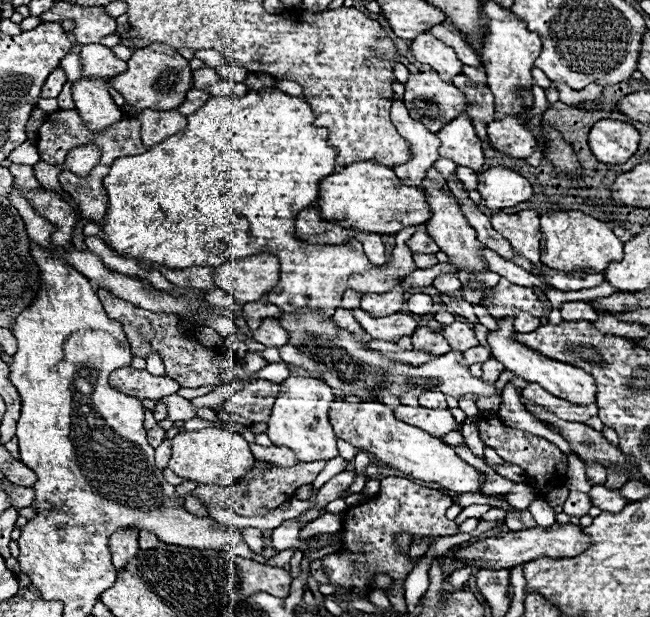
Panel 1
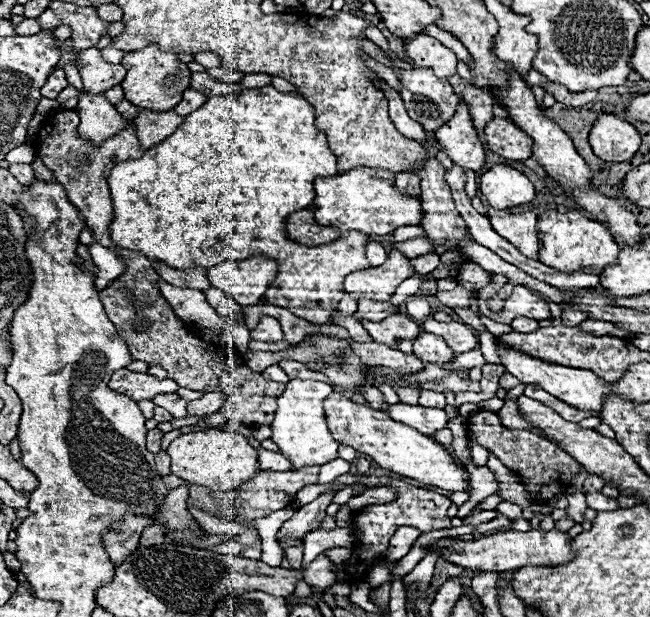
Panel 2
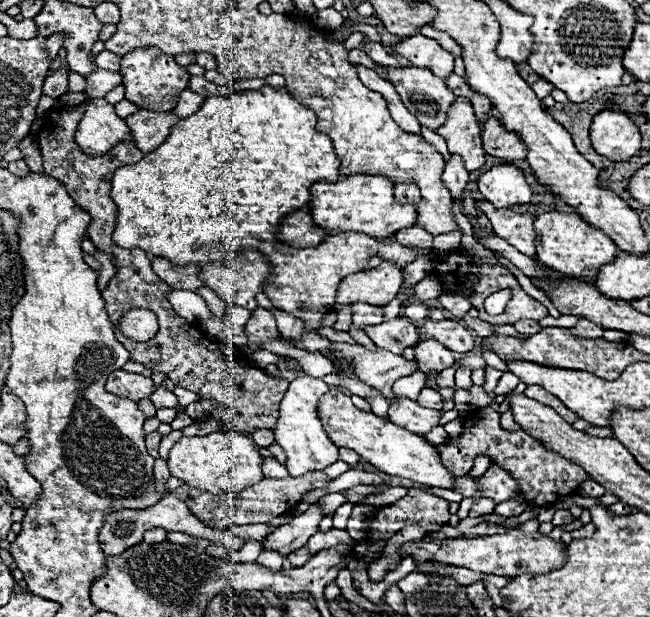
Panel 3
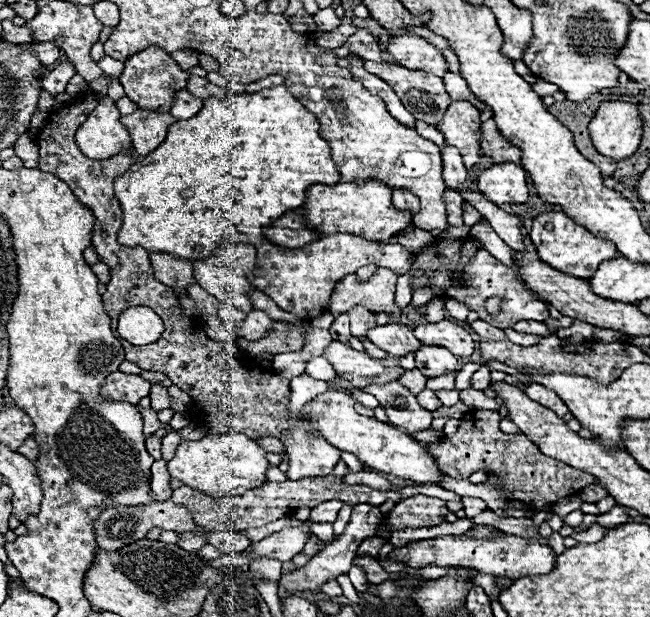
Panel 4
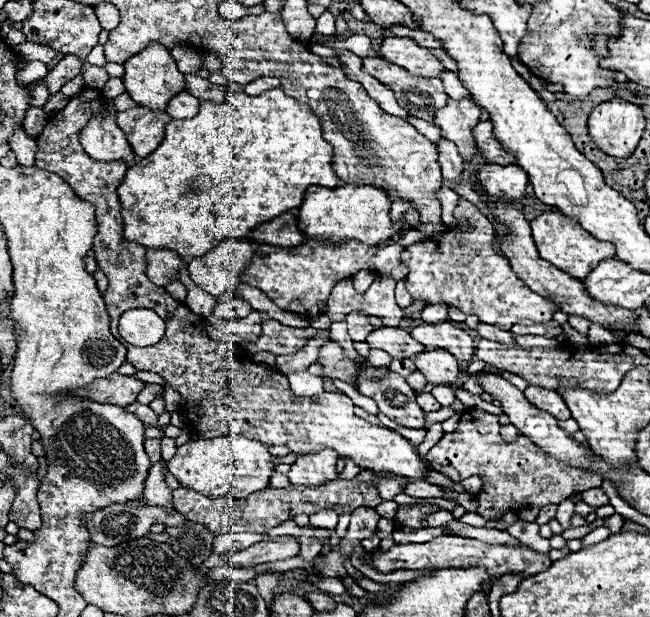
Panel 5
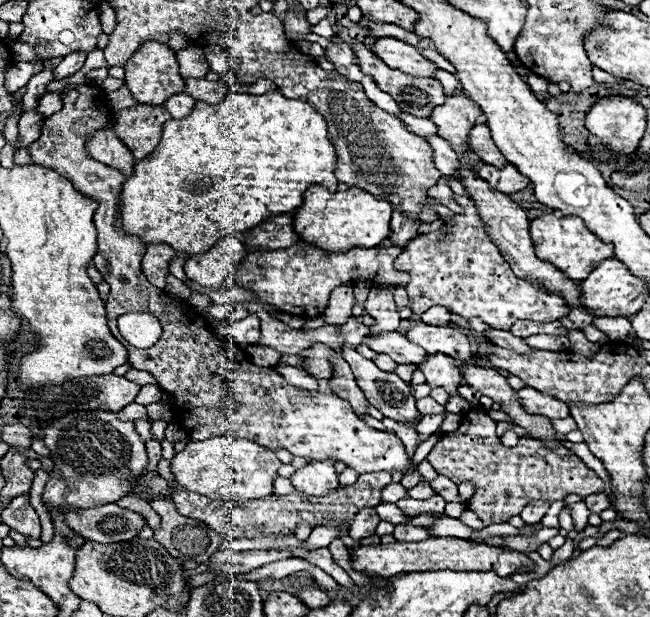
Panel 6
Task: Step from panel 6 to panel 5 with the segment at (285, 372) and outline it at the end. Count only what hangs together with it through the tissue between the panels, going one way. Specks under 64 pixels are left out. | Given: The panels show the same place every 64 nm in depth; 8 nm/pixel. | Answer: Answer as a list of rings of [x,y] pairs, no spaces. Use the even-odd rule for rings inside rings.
[[[290,372],[286,374],[296,398],[312,398],[324,392],[324,380],[310,372]]]

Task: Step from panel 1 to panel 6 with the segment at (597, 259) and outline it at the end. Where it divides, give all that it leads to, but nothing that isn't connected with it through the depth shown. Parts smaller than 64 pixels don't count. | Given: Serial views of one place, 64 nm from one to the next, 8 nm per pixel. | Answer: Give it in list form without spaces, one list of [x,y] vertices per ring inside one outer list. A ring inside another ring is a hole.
[[[544,214],[530,222],[530,236],[536,248],[536,256],[544,262],[554,264],[572,280],[584,280],[602,260],[614,258],[614,246],[598,240],[578,216],[558,218],[554,214]]]

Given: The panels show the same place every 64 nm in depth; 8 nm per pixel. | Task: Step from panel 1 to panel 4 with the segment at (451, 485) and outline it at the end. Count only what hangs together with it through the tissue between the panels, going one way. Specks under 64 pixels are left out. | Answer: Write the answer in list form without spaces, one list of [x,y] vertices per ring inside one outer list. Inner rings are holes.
[[[328,390],[328,392],[320,394],[320,398],[314,398],[314,402],[310,402],[306,414],[312,416],[316,430],[332,446],[336,446],[338,450],[356,454],[362,464],[366,464],[378,472],[394,474],[398,478],[406,478],[406,480],[412,480],[418,484],[438,484],[444,478],[444,474],[436,466],[436,460],[428,454],[428,450],[418,440],[404,434],[402,430],[398,430],[392,424],[358,414],[354,410],[352,396],[346,392]]]

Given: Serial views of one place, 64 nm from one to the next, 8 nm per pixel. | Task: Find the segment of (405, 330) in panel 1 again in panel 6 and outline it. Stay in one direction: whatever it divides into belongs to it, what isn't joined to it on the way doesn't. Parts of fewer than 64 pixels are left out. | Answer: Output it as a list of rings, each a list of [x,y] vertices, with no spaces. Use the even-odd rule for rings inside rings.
[[[384,332],[378,336],[370,336],[370,338],[364,338],[364,344],[368,344],[374,352],[388,354],[398,364],[416,364],[426,354],[424,348],[410,342],[406,334],[400,334],[400,332]]]

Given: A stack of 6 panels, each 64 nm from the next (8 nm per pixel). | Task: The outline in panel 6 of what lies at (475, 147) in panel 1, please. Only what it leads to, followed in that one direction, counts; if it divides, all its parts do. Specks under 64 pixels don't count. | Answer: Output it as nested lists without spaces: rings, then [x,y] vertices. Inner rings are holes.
[[[464,94],[448,96],[442,106],[430,114],[430,120],[438,126],[438,136],[448,140],[458,154],[470,150],[468,134],[476,126],[476,118],[482,114],[480,106]]]

